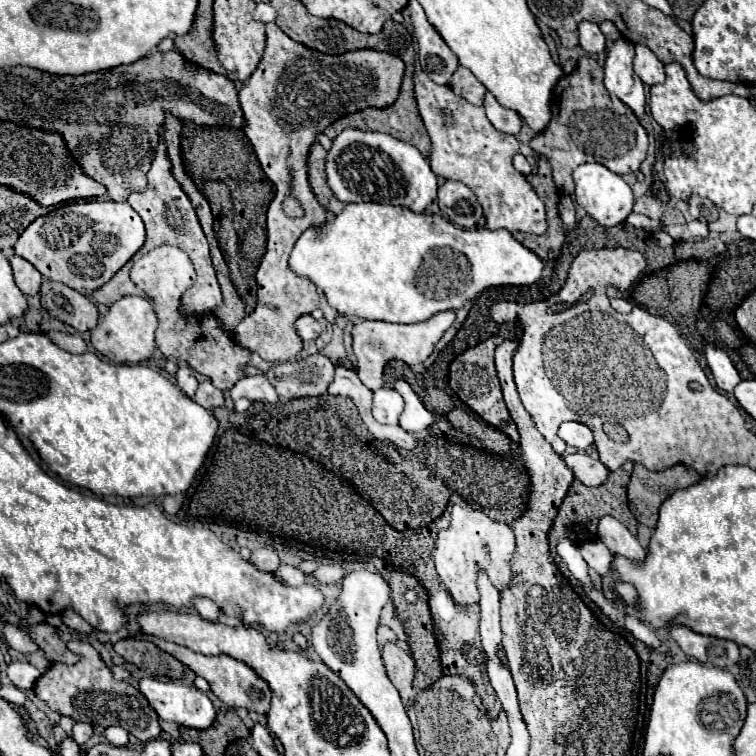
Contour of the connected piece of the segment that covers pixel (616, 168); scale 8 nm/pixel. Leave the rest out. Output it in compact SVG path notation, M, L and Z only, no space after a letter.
M590 57L578 59L578 67L564 75L552 95L552 119L542 133L530 139L530 147L536 155L548 157L552 165L552 177L562 193L574 191L572 173L578 165L586 161L596 161L606 165L618 175L636 173L640 163L646 159L648 135L640 125L638 117L624 105L618 97L612 99L602 83L604 69Z

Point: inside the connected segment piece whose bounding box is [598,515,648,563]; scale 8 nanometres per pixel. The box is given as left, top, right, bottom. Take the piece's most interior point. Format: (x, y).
(612, 533)

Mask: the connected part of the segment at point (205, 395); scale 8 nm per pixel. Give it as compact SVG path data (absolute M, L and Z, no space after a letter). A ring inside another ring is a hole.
M202 381L198 385L198 391L194 395L194 401L198 405L202 405L204 409L212 411L212 409L216 409L216 407L220 407L224 403L224 393L220 389L216 389L210 381Z

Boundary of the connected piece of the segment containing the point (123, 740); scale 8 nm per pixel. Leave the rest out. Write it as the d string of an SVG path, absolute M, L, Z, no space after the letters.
M108 727L106 731L106 739L112 743L112 745L118 745L118 747L124 747L128 743L128 733L120 727Z

